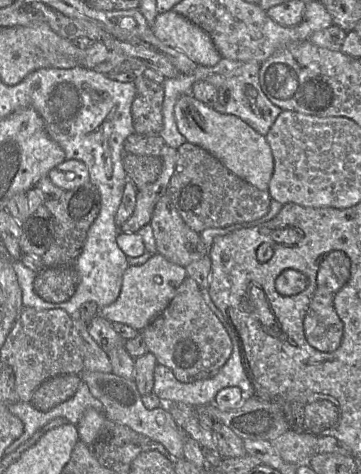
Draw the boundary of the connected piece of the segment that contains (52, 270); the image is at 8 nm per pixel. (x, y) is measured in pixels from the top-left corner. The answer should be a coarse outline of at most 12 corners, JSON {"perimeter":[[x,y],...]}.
{"perimeter":[[74,265],[45,266],[34,291],[63,303],[78,283]]}

